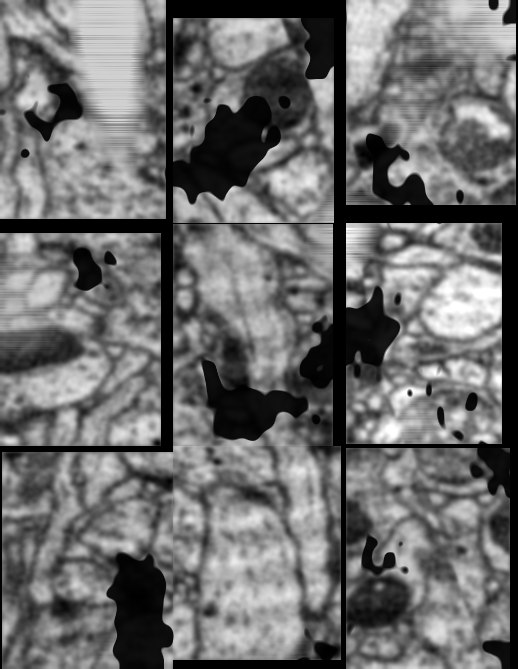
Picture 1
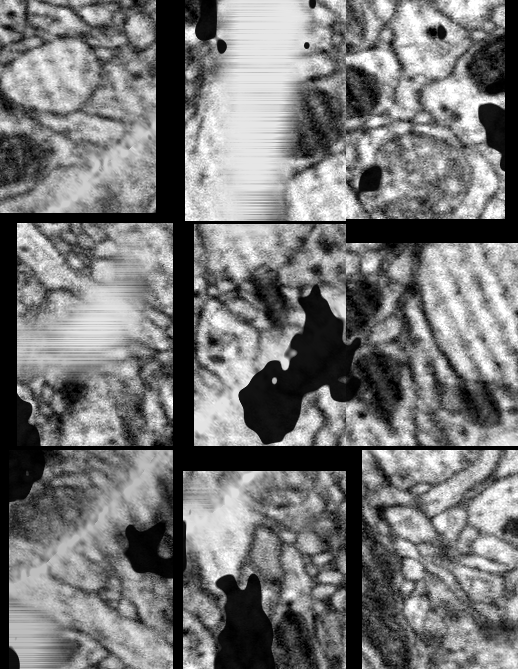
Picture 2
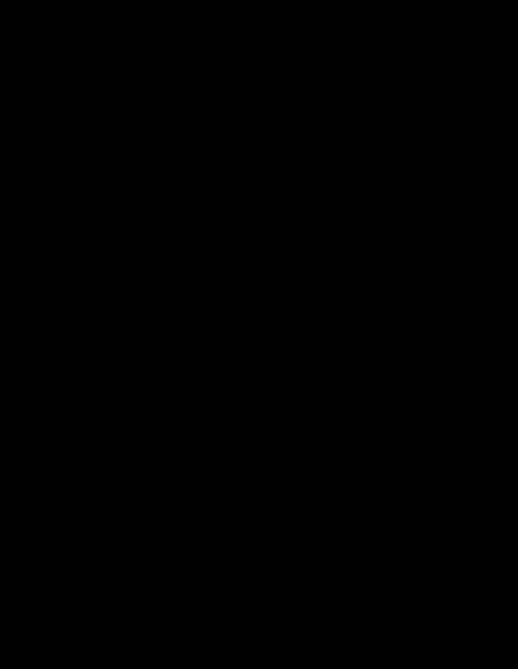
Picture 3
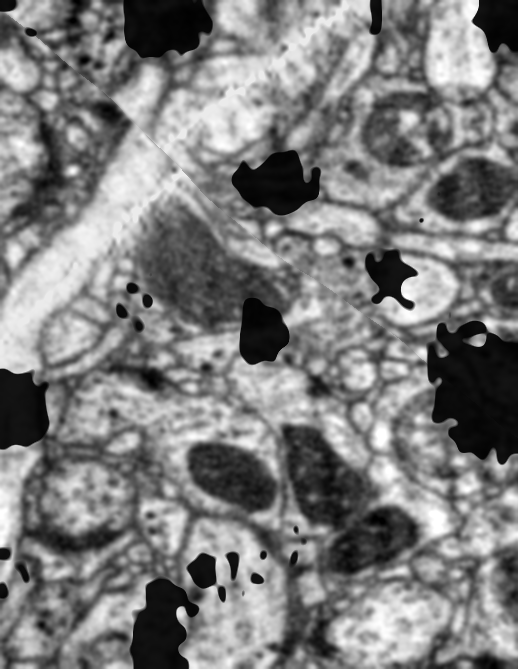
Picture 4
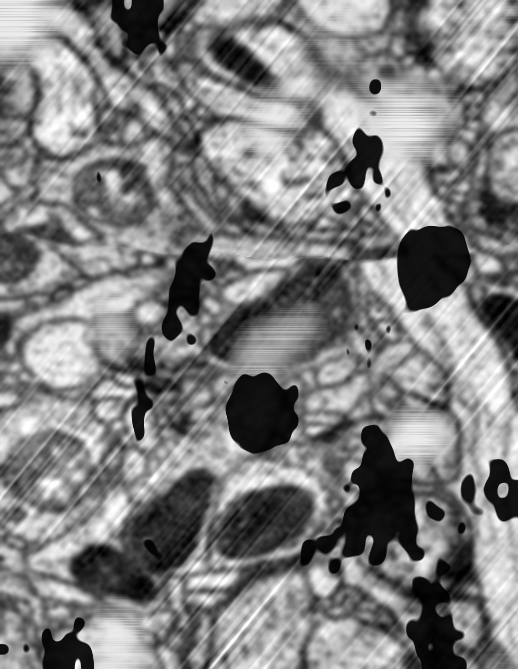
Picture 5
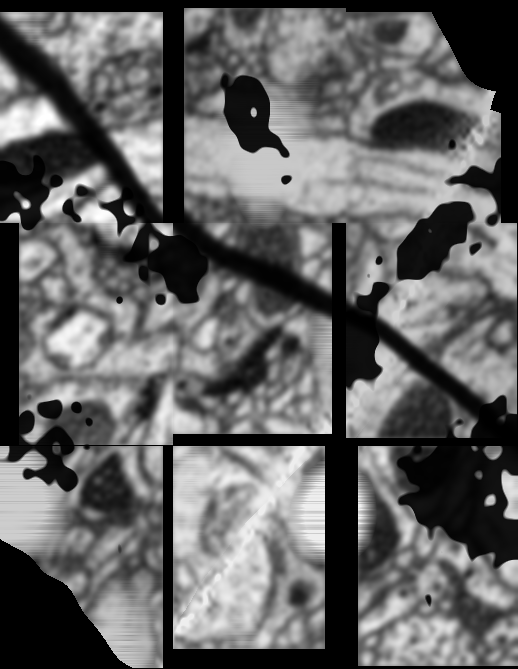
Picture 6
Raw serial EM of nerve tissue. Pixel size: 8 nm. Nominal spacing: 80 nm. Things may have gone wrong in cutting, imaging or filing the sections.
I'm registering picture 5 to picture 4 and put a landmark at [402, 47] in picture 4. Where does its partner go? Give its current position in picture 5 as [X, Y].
[120, 110]

